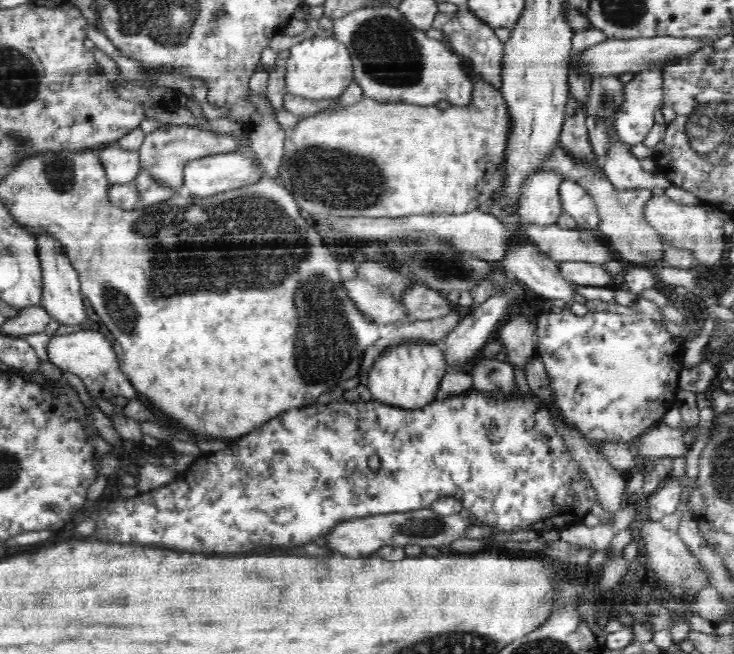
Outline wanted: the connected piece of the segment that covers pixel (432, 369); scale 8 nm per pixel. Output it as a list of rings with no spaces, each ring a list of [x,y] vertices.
[[[406,342],[390,346],[386,352],[382,352],[362,381],[369,388],[374,401],[416,410],[428,406],[436,398],[440,382],[448,369],[441,345]]]

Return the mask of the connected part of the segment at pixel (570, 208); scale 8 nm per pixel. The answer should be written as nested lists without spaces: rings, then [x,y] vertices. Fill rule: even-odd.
[[[564,179],[559,191],[563,212],[567,212],[580,229],[596,229],[598,209],[591,194],[570,179]]]

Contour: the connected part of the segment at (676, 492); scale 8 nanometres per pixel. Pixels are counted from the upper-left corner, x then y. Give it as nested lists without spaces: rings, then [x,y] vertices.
[[[668,478],[648,496],[648,510],[651,521],[661,521],[665,516],[674,513],[680,502],[680,478]]]

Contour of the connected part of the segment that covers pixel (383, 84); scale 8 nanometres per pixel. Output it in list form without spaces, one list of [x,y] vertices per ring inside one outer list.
[[[366,6],[354,10],[342,18],[334,19],[334,29],[330,36],[348,48],[350,59],[353,60],[353,80],[361,86],[364,98],[384,103],[413,103],[419,106],[433,106],[448,100],[458,108],[472,106],[474,82],[462,70],[462,60],[444,42],[432,40],[424,30],[412,26],[397,8]]]

